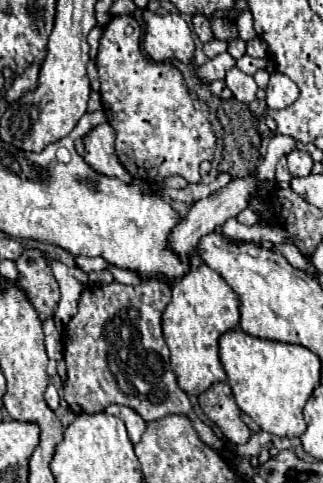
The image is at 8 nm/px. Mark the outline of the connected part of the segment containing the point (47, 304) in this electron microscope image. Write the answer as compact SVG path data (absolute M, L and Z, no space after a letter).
M26 249L24 255L16 261L16 267L20 271L18 285L32 301L40 319L44 321L46 317L52 317L58 307L60 291L48 263L44 261L44 255L36 249Z

